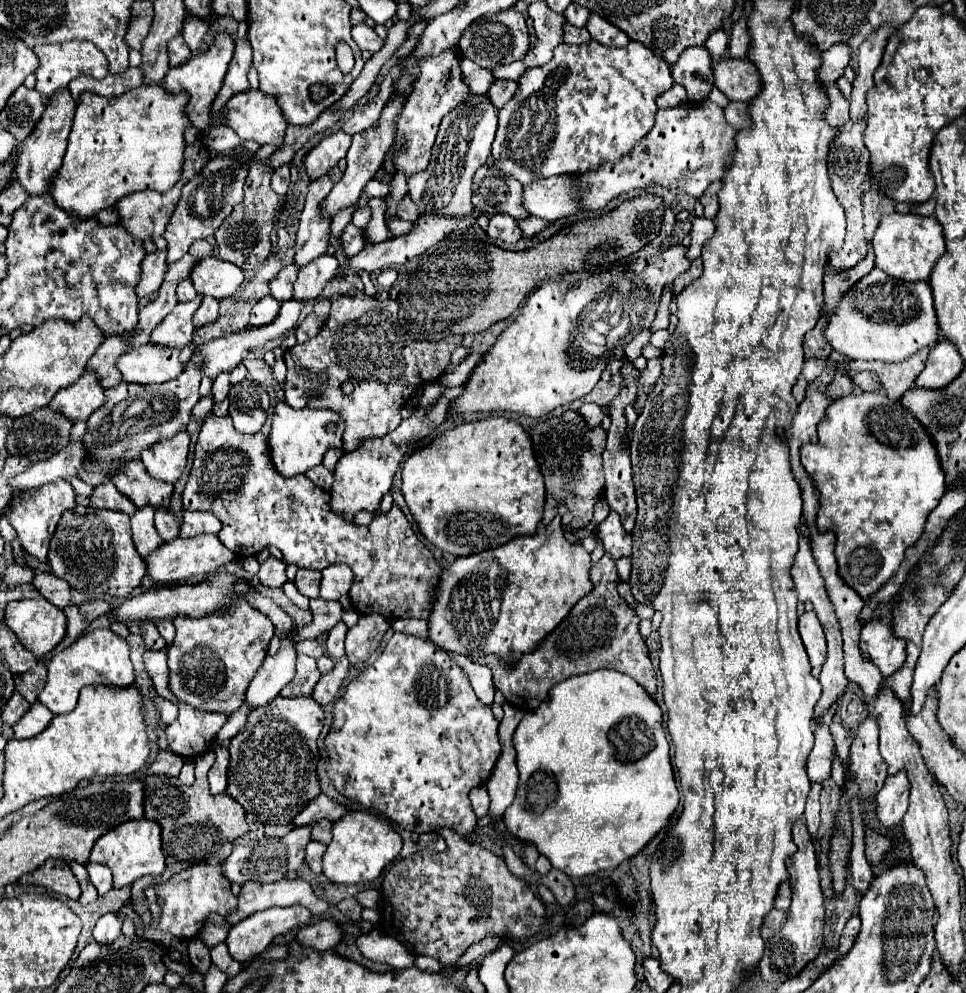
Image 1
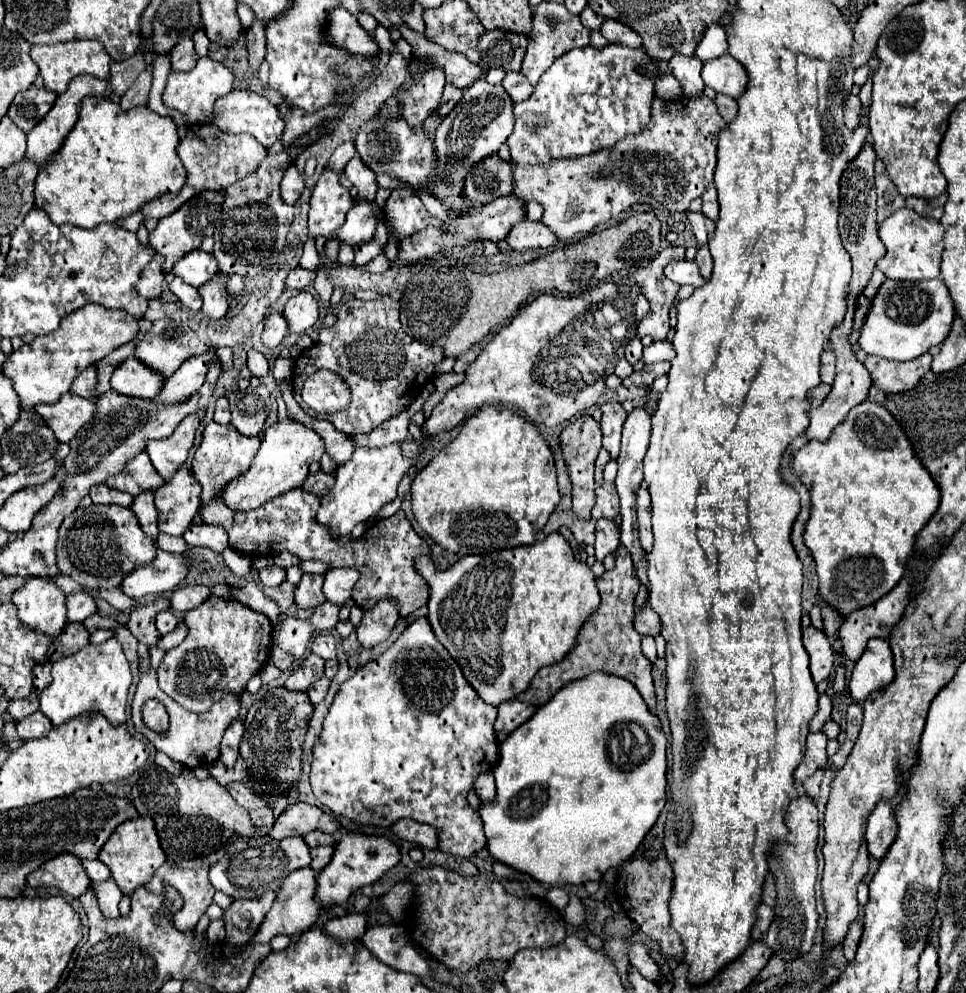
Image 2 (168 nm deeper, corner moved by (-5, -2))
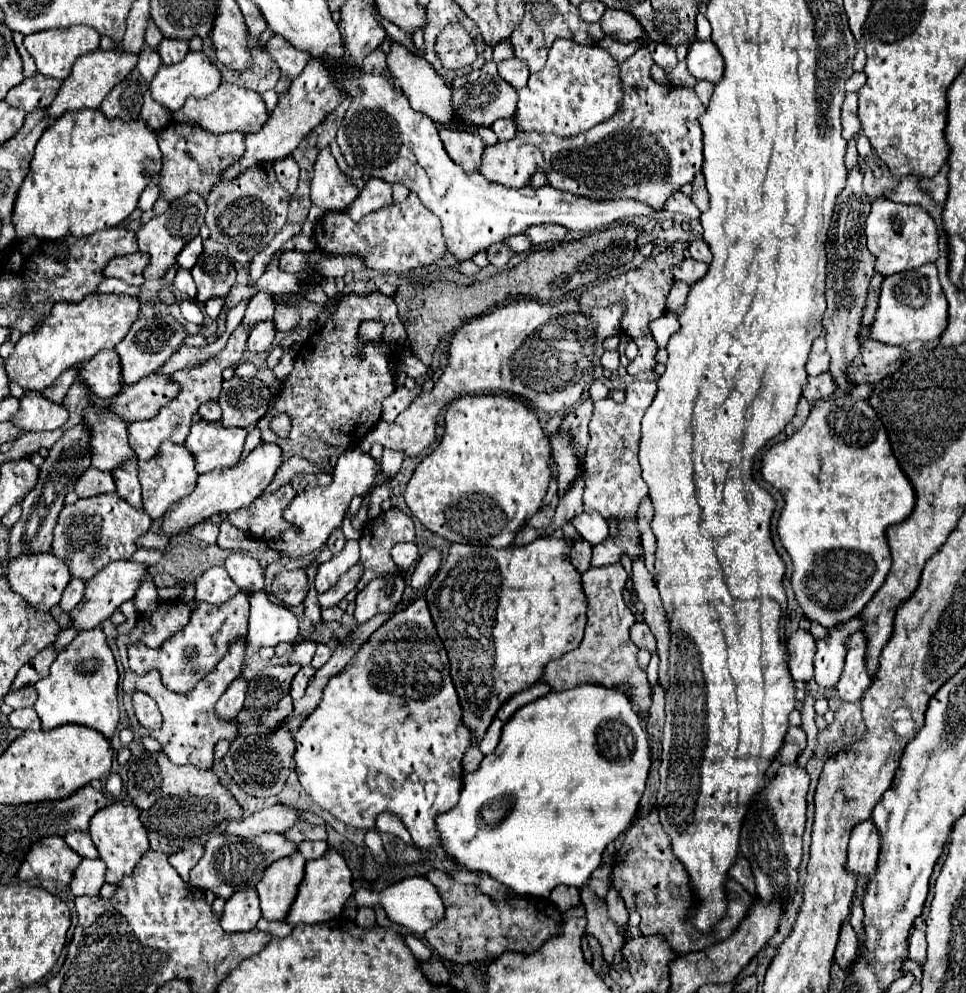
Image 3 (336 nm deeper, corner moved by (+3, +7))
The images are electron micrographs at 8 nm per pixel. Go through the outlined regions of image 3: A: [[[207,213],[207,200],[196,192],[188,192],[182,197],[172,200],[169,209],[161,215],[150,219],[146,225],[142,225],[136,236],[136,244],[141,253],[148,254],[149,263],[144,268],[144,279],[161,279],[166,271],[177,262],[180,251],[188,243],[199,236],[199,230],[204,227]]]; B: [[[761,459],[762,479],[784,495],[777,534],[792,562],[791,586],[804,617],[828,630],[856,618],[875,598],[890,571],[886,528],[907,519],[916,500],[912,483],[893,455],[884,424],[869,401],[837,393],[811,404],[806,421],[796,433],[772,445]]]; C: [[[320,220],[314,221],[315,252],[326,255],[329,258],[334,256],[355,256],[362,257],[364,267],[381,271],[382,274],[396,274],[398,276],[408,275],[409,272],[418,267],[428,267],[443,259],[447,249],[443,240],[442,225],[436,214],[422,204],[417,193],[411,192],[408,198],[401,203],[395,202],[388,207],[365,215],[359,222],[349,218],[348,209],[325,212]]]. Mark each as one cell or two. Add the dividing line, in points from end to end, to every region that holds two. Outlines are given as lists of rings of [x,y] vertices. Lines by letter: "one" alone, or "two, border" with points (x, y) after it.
A: one
B: one
C: one

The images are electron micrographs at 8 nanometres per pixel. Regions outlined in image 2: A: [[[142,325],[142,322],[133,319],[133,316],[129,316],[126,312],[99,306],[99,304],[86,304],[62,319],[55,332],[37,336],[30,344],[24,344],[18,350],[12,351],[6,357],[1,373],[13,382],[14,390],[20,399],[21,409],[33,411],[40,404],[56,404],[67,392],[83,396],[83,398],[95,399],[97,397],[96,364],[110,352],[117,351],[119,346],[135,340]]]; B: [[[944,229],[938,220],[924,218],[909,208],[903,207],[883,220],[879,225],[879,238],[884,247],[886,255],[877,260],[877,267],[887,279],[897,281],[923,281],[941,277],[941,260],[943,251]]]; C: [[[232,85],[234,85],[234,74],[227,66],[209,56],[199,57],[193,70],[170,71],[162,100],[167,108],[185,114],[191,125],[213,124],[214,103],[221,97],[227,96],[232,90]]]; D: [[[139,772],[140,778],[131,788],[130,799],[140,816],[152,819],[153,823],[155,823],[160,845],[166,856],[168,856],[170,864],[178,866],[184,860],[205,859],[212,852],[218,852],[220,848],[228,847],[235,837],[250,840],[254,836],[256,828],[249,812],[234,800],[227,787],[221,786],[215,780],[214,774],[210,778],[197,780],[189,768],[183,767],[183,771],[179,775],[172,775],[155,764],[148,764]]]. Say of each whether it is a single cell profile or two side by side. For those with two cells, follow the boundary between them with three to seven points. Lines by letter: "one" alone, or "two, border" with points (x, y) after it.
A: two, border (95, 365), (86, 367), (71, 382), (70, 391)
B: one
C: one
D: one

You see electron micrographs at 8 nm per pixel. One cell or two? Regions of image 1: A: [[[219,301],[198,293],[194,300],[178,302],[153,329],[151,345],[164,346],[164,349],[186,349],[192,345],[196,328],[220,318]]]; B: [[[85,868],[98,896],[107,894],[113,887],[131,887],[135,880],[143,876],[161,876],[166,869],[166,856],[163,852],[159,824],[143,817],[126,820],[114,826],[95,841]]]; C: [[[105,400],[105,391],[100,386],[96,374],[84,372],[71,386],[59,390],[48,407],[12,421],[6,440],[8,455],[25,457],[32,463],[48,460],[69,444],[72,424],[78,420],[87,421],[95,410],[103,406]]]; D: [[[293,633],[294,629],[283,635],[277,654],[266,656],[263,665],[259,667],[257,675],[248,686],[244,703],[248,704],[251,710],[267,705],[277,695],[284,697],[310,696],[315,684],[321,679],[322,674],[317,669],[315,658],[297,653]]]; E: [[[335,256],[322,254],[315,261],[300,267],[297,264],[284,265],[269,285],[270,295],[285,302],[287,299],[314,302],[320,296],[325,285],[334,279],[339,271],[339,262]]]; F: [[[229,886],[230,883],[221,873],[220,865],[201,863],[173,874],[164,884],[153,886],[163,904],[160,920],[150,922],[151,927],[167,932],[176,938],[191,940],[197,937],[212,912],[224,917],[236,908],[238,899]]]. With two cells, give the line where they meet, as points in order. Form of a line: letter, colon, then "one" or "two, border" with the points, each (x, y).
A: two, border (203, 296), (199, 300), (199, 305), (192, 316), (192, 323), (196, 327)
B: two, border (88, 862), (91, 861), (105, 865), (110, 870), (113, 886)
C: two, border (48, 407), (61, 413), (72, 423)
D: two, border (298, 654), (295, 661), (294, 675), (280, 690), (280, 694)
E: two, border (300, 267), (293, 283), (292, 298)
F: one

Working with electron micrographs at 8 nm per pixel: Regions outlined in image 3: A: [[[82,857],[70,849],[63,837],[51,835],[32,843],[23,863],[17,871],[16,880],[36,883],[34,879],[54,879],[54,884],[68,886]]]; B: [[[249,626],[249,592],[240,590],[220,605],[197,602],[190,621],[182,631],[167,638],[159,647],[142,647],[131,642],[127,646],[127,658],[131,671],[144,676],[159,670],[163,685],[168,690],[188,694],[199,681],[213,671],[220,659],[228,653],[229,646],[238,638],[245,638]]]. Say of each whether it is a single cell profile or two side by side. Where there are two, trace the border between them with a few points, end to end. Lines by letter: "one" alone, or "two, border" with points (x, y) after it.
A: one
B: one

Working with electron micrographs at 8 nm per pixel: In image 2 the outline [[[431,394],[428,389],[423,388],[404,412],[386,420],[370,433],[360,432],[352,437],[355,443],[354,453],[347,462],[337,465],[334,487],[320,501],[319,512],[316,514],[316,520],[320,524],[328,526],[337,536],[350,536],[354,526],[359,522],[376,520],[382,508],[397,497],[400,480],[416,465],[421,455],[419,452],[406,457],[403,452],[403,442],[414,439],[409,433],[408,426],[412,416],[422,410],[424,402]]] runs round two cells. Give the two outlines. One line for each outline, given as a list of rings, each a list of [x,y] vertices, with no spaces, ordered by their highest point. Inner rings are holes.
[[[428,389],[423,390],[414,398],[413,402],[409,405],[404,412],[401,412],[398,416],[386,420],[380,426],[377,426],[370,433],[358,433],[355,434],[352,441],[354,441],[355,447],[367,447],[367,448],[381,448],[387,446],[392,442],[406,442],[406,440],[413,440],[410,435],[408,426],[411,423],[412,416],[422,410],[424,402],[430,398],[432,393],[428,392]]]
[[[392,442],[381,448],[355,447],[347,462],[337,465],[335,484],[320,501],[316,520],[328,526],[337,536],[349,535],[359,522],[376,520],[382,508],[397,497],[397,488],[402,477],[416,465],[421,452],[406,457],[403,442]]]

